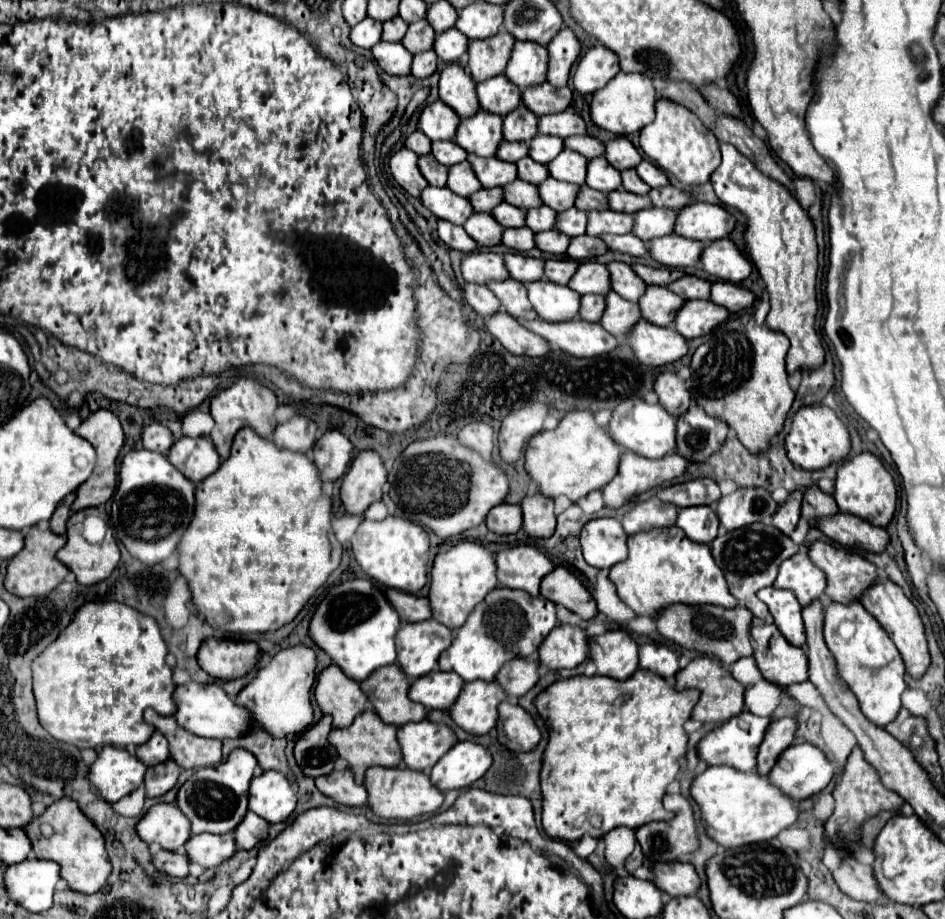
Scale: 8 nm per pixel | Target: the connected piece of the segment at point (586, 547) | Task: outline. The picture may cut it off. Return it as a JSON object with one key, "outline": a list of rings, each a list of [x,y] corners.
{"outline":[[[618,518],[590,520],[580,534],[584,560],[600,570],[612,568],[628,556],[626,538],[628,534],[624,532]]]}

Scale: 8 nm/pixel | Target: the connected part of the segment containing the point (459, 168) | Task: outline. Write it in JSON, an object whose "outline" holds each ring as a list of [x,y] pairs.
{"outline":[[[460,162],[450,168],[448,188],[458,196],[468,198],[472,192],[478,192],[482,188],[482,184],[476,178],[476,174],[472,172],[472,166],[468,162]]]}

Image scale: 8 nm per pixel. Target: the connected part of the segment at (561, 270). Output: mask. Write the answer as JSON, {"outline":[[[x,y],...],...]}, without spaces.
{"outline":[[[554,258],[546,262],[544,274],[554,284],[568,284],[570,276],[576,274],[576,268],[578,268],[578,262],[572,258]]]}

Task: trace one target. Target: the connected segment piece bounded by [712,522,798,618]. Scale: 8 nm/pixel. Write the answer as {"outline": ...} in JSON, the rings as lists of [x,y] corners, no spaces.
{"outline":[[[754,522],[750,526],[744,526],[744,528],[732,530],[732,532],[724,532],[722,536],[718,536],[712,542],[712,556],[724,572],[730,594],[738,600],[740,606],[746,606],[758,618],[766,616],[768,608],[764,602],[760,602],[756,598],[756,592],[764,586],[772,586],[772,582],[776,580],[776,574],[778,574],[778,566],[786,558],[794,556],[796,552],[798,552],[798,546],[786,534],[782,534],[778,528],[766,526],[762,522]]]}

